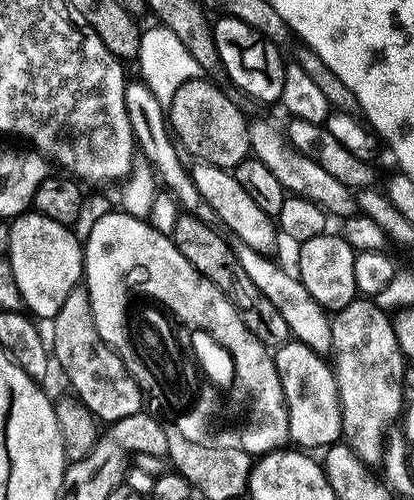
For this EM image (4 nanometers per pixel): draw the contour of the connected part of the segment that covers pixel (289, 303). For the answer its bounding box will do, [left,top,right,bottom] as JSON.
[228,236,333,355]

